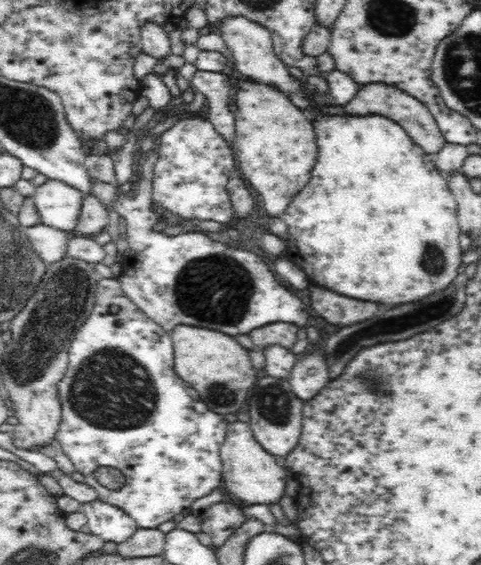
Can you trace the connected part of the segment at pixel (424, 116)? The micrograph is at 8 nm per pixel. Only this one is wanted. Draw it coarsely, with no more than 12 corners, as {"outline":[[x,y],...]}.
{"outline":[[395,84],[361,85],[342,107],[381,113],[433,157],[445,146],[430,109]]}

